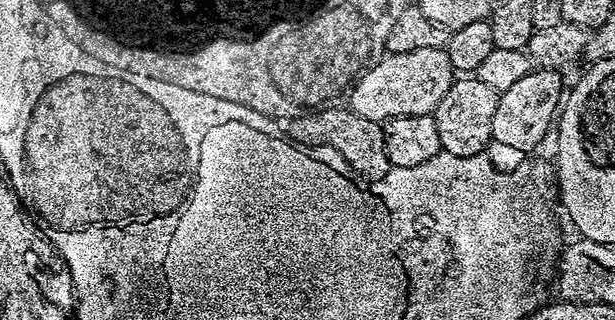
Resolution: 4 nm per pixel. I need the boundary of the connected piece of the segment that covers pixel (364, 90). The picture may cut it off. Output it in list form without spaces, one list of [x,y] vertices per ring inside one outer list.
[[[442,47],[413,49],[409,53],[384,56],[380,63],[372,62],[355,80],[349,92],[350,110],[380,125],[397,117],[432,114],[453,82],[453,68],[446,50]]]

